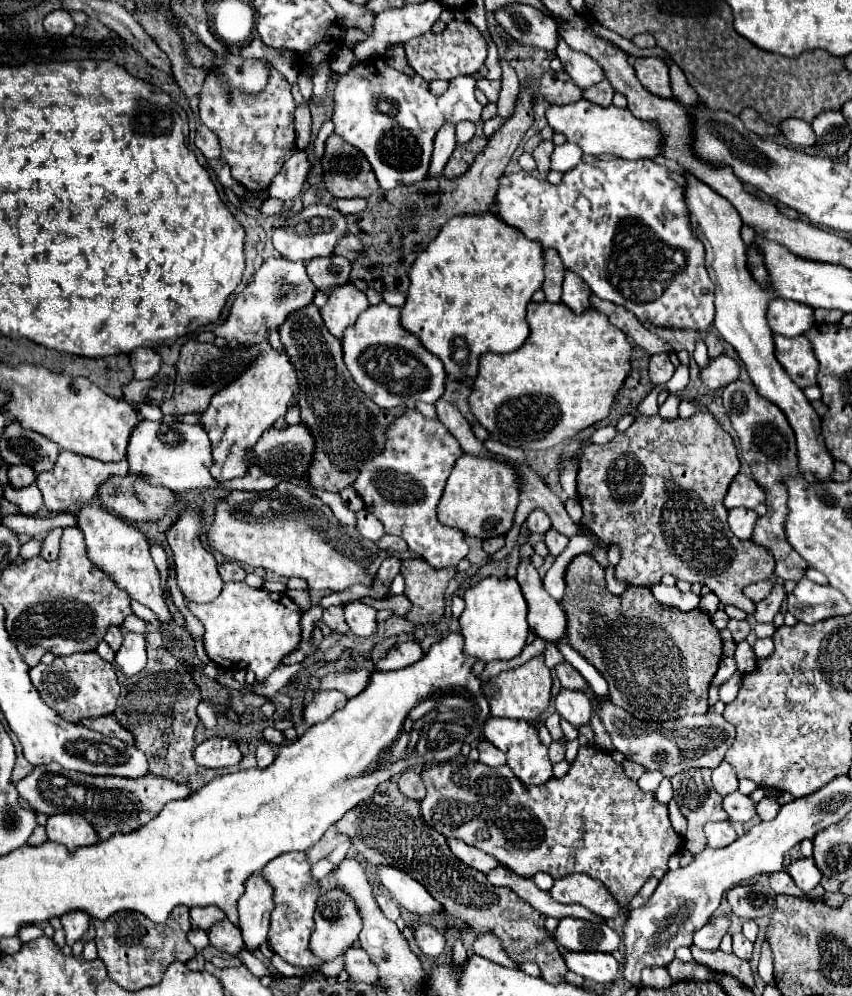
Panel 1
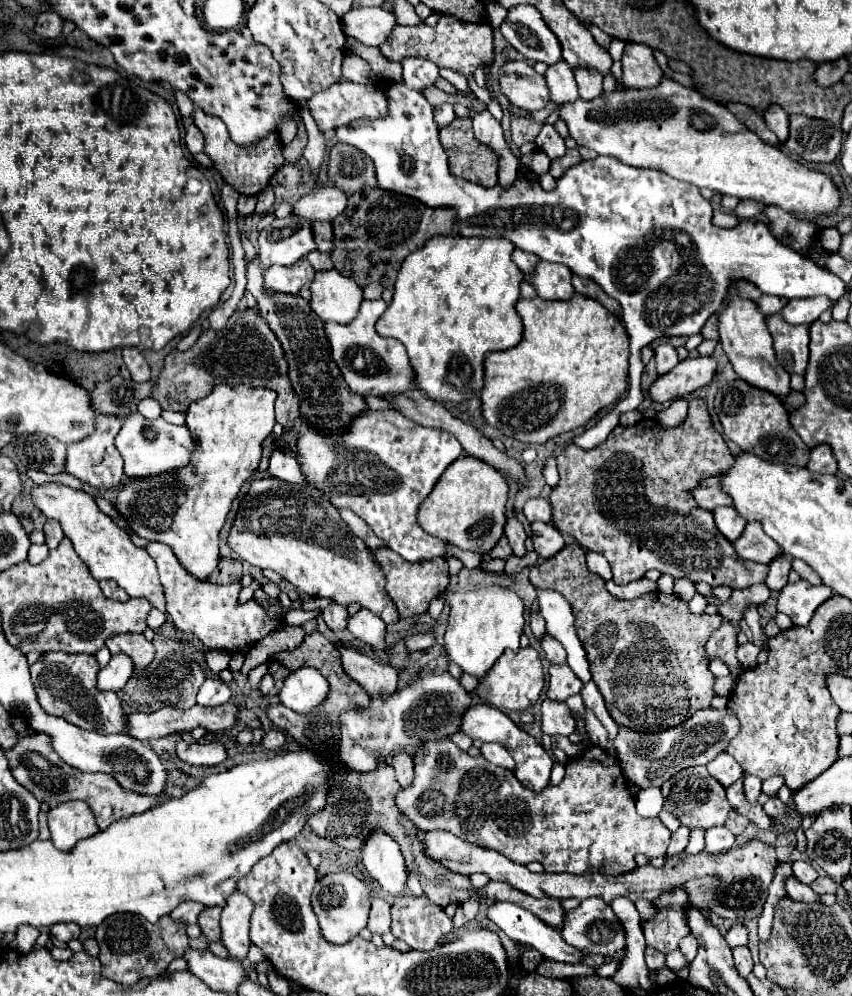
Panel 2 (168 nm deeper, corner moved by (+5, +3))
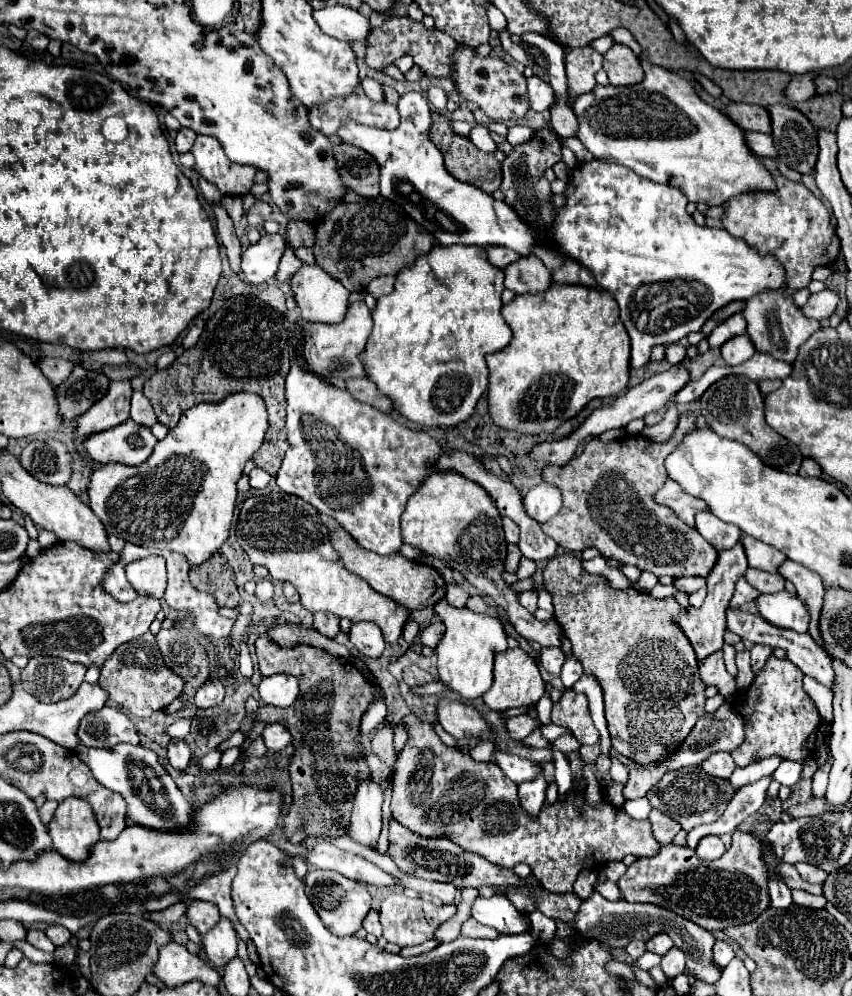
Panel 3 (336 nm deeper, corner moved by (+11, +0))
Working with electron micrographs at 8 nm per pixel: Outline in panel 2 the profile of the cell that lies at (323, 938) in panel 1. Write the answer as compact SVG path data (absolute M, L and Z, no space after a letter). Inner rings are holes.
M348 872L326 874L316 882L316 888L312 892L312 910L318 916L322 938L330 944L346 944L348 940L358 936L362 928L366 928L370 910L370 890L362 880Z

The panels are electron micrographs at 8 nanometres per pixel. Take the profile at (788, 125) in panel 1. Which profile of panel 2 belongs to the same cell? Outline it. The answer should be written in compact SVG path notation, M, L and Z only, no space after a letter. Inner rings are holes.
M770 106L770 112L764 114L764 120L768 124L768 128L778 136L780 142L786 142L788 132L790 132L790 120L788 120L788 112L784 108L778 106Z

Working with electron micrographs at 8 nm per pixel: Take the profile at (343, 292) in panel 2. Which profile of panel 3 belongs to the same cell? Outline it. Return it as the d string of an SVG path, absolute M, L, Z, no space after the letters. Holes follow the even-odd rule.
M302 265L300 271L296 271L296 275L290 279L290 289L294 291L294 299L302 311L302 317L310 323L340 323L348 311L350 291L342 283L336 283L336 279L332 279L318 265Z

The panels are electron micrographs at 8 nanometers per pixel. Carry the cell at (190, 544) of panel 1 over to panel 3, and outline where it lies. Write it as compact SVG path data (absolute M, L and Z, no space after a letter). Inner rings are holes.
M236 393L220 403L200 403L180 417L178 425L156 443L146 463L128 467L120 463L100 465L88 479L88 505L100 517L108 535L122 537L142 547L178 551L188 557L190 565L200 565L228 539L234 507L236 481L242 477L246 461L260 449L268 429L268 413L258 395Z

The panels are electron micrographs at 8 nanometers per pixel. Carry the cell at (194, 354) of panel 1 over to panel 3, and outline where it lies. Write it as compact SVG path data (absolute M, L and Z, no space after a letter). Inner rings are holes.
M238 295L228 299L208 321L206 327L198 339L198 343L184 351L176 363L168 369L156 371L146 383L144 383L144 395L150 399L156 417L162 425L168 429L174 429L182 411L198 405L198 403L220 403L226 395L232 393L256 393L266 401L266 411L268 411L268 431L264 437L264 445L258 449L258 459L252 459L256 467L264 469L272 477L278 473L284 453L288 449L288 439L286 439L286 427L284 427L284 375L288 373L290 367L290 341L288 341L288 331L284 327L284 317L280 311L270 307L268 303L260 301L256 295Z

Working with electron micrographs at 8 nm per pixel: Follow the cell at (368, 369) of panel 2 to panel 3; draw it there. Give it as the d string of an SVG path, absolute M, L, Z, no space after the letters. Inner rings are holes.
M364 301L352 303L348 307L344 321L340 321L336 325L330 325L330 323L310 323L310 325L306 325L304 341L302 341L302 357L316 375L322 375L322 377L336 375L340 379L360 377L360 375L364 375L364 367L360 363L358 355L360 355L360 351L364 351L370 333L372 333L370 309L364 305Z

